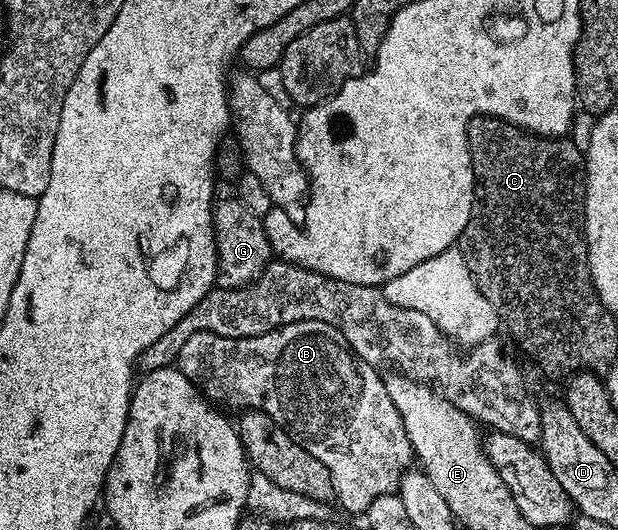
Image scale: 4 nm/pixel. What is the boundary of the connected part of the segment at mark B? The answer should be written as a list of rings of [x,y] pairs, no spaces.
[[[300,320],[279,326],[267,334],[247,338],[196,332],[183,342],[175,367],[194,386],[202,389],[210,401],[226,404],[221,405],[226,409],[254,408],[290,432],[312,456],[327,466],[336,503],[341,503],[349,512],[364,514],[375,498],[396,493],[402,476],[414,463],[413,447],[407,438],[403,418],[399,418],[399,410],[395,410],[395,402],[391,402],[386,377],[381,377],[384,375],[366,360],[360,360],[347,338],[343,338],[339,329],[327,322]]]

